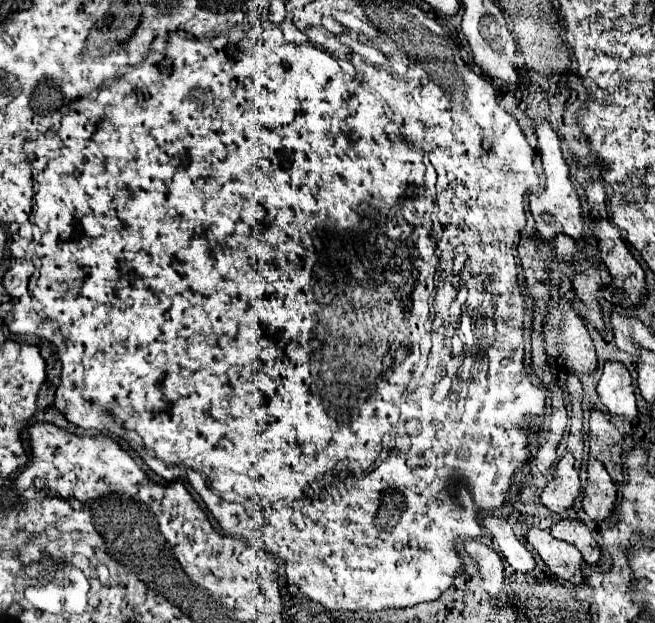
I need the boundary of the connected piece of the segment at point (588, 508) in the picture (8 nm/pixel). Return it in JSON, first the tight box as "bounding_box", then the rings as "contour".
{"bounding_box":[583,458,617,522],"contour":[[[589,458],[583,510],[595,522],[609,520],[615,510],[615,498],[617,498],[617,488],[611,482],[605,466],[599,460]]]}

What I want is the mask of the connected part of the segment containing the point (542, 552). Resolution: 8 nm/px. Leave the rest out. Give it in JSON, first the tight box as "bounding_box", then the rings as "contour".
{"bounding_box":[527,528,585,584],"contour":[[[531,528],[527,532],[527,544],[541,556],[541,560],[557,578],[563,578],[571,584],[585,584],[585,560],[581,552],[577,552],[577,548],[553,538],[549,530],[539,528]]]}

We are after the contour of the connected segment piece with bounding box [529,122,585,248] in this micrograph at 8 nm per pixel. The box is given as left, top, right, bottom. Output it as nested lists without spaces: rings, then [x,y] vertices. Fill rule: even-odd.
[[[543,122],[535,126],[537,130],[537,140],[539,140],[539,148],[541,148],[541,158],[543,158],[543,170],[545,170],[545,178],[547,178],[547,184],[543,188],[543,194],[531,194],[529,196],[529,204],[531,204],[531,212],[533,212],[533,218],[535,218],[535,224],[537,224],[537,230],[539,234],[543,236],[543,240],[551,242],[557,234],[567,234],[571,236],[581,248],[585,246],[585,222],[583,222],[583,214],[581,214],[581,202],[575,194],[575,188],[569,180],[569,166],[561,154],[561,148],[559,148],[559,136],[553,132],[551,124],[549,122]],[[549,212],[553,216],[551,222],[545,222],[541,216]]]

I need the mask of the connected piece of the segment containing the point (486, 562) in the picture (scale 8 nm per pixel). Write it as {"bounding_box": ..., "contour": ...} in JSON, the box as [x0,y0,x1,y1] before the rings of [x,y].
{"bounding_box":[465,542,505,598],"contour":[[[467,542],[465,550],[479,564],[481,576],[483,576],[483,582],[485,582],[489,594],[499,598],[501,596],[501,584],[505,578],[503,576],[503,562],[501,562],[499,554],[481,542]]]}

